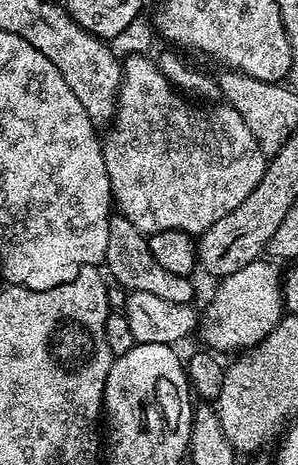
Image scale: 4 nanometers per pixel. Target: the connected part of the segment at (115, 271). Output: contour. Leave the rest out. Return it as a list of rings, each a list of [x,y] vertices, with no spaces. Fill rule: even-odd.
[[[113,215],[109,218],[107,255],[103,265],[108,276],[112,280],[114,277],[125,291],[148,291],[151,295],[159,295],[159,299],[167,299],[172,305],[188,305],[194,300],[192,280],[189,277],[171,275],[171,271],[165,270],[157,262],[155,255],[151,255],[148,236],[140,233],[123,216]]]

